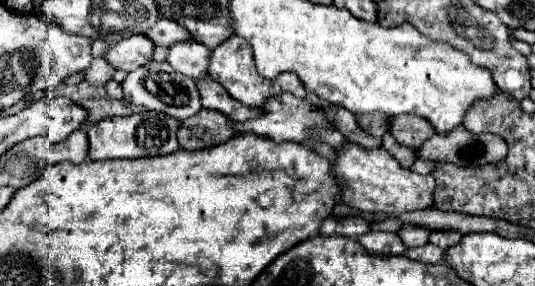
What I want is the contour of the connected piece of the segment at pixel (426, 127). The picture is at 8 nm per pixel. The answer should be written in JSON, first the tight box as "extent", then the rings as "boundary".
{"extent":[388,116,434,148],"boundary":[[[394,116],[390,118],[390,130],[388,130],[398,144],[408,146],[408,148],[418,148],[424,144],[424,140],[428,140],[430,136],[434,136],[434,128],[430,128],[430,124],[426,124],[426,120],[418,120],[418,116]]]}

